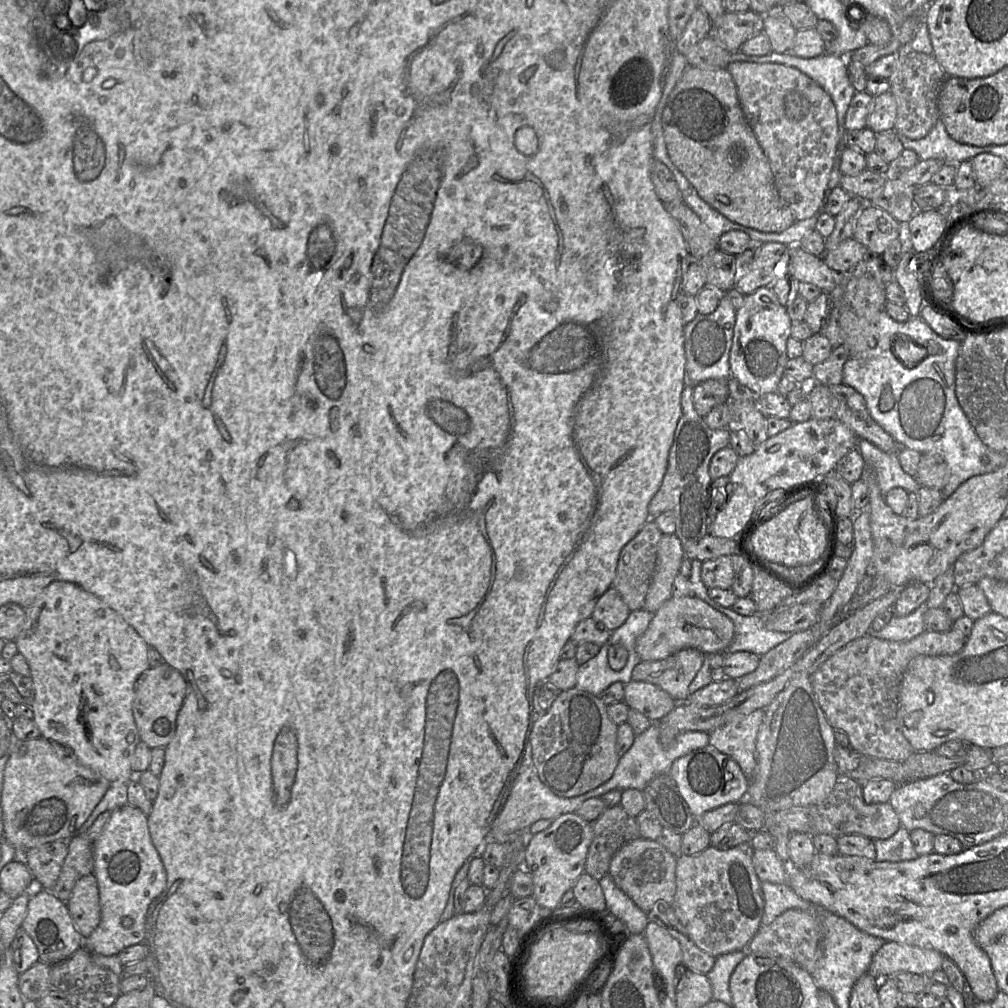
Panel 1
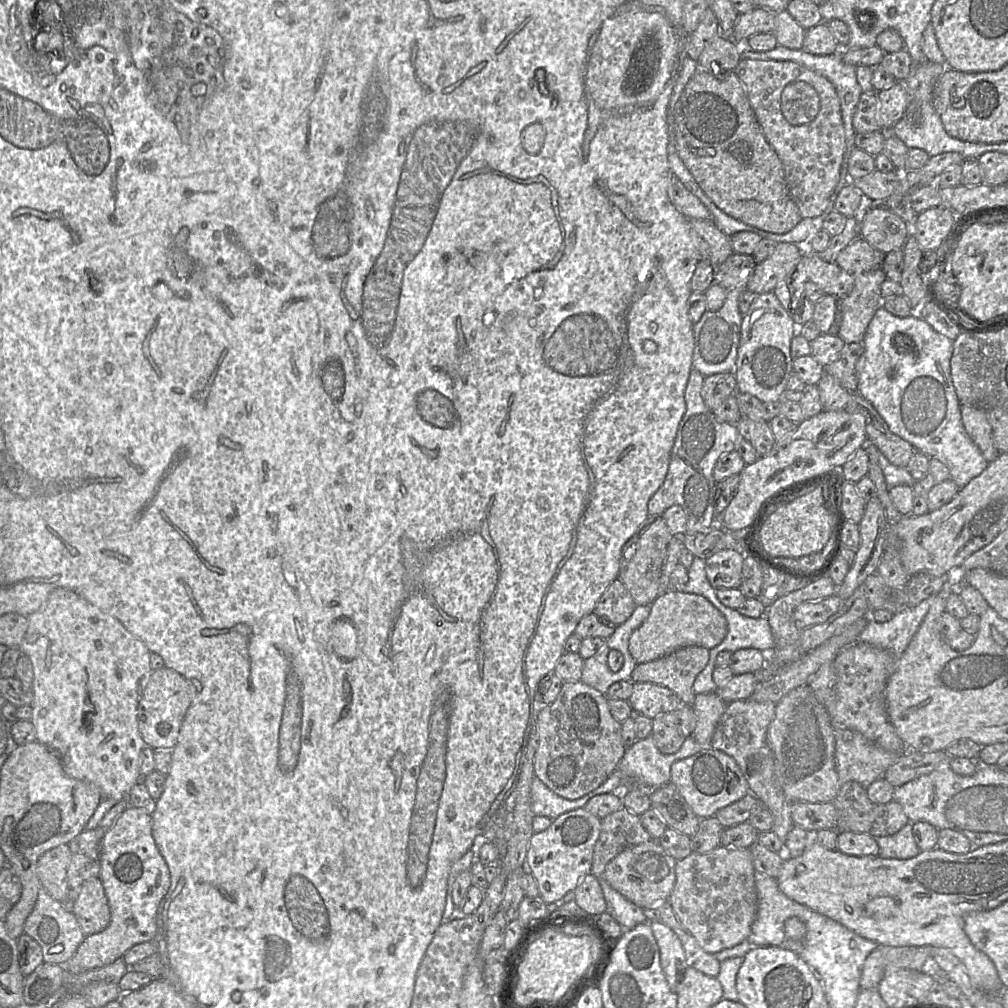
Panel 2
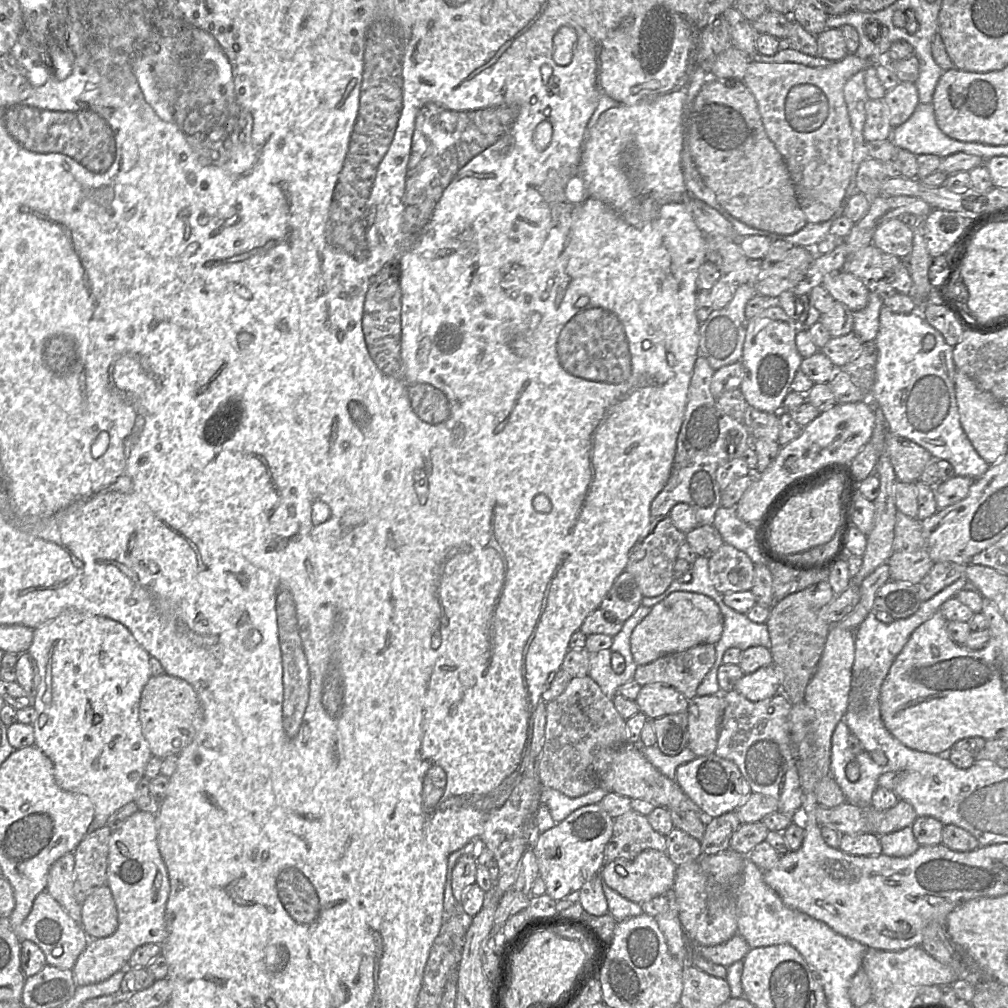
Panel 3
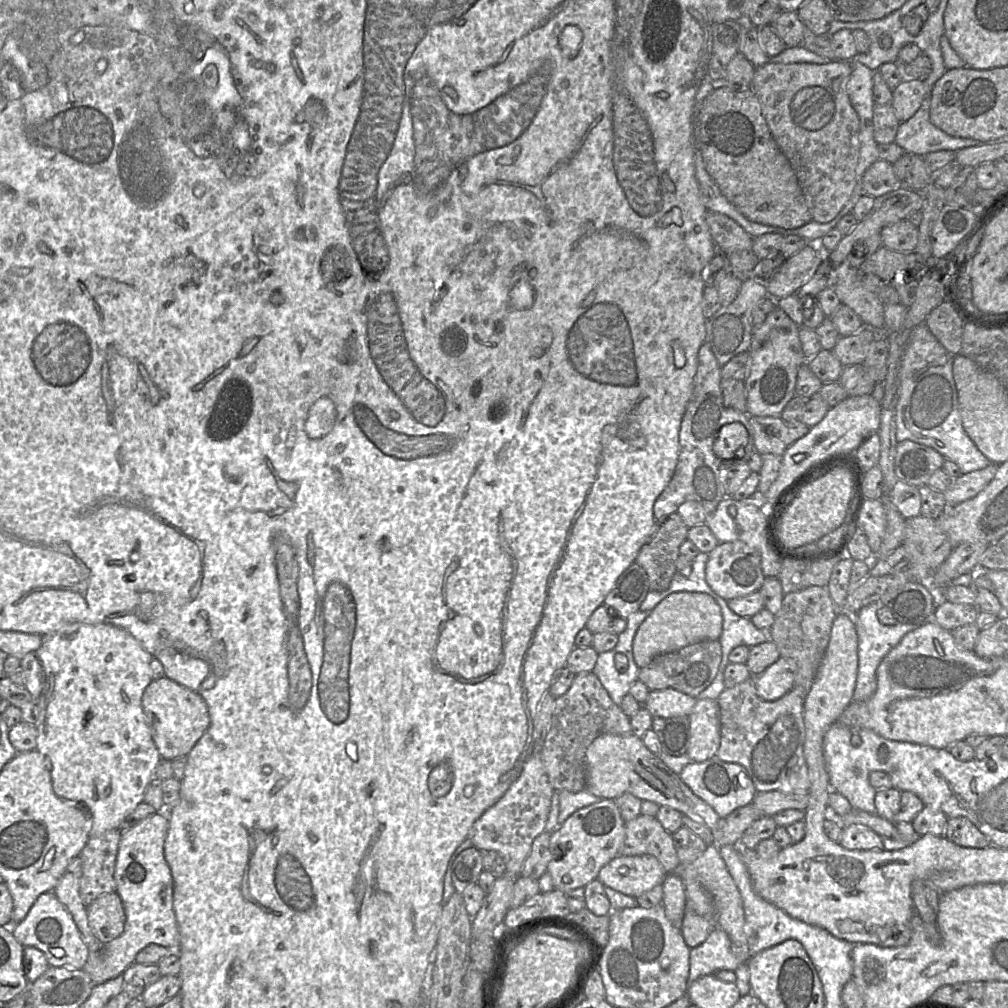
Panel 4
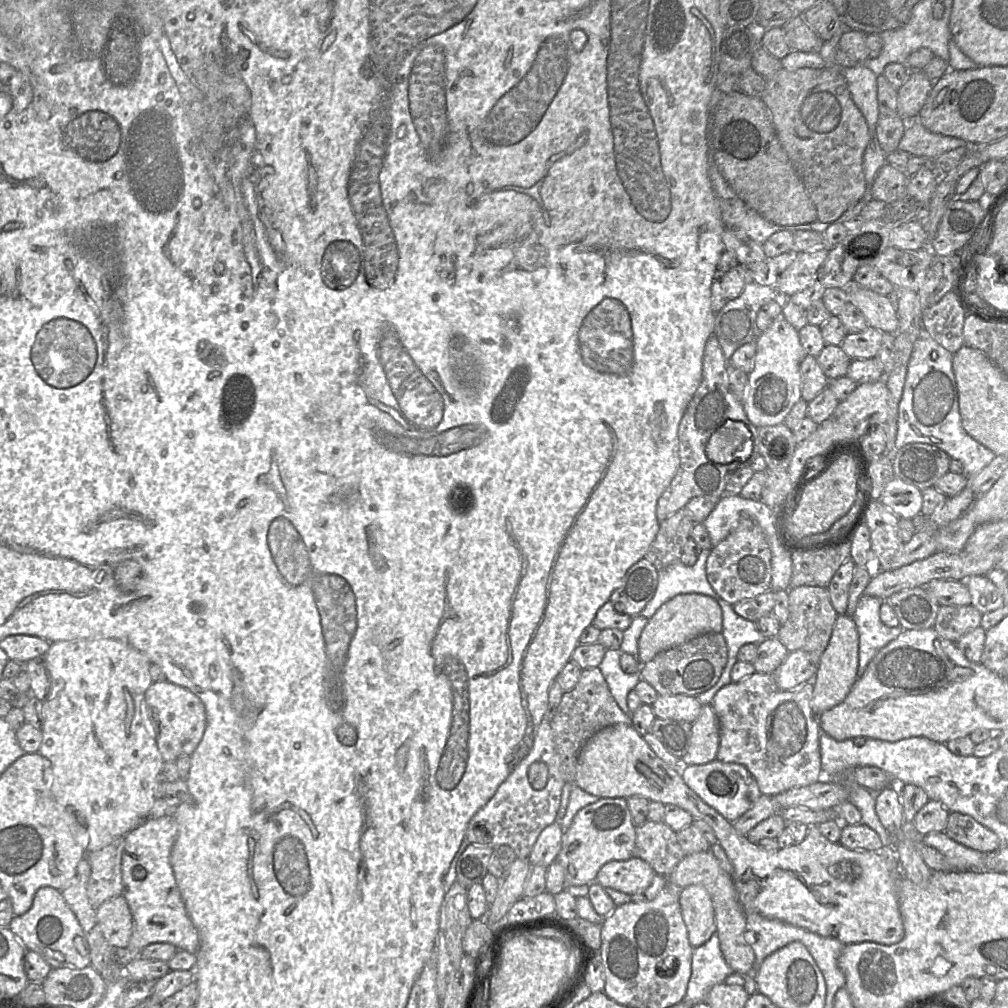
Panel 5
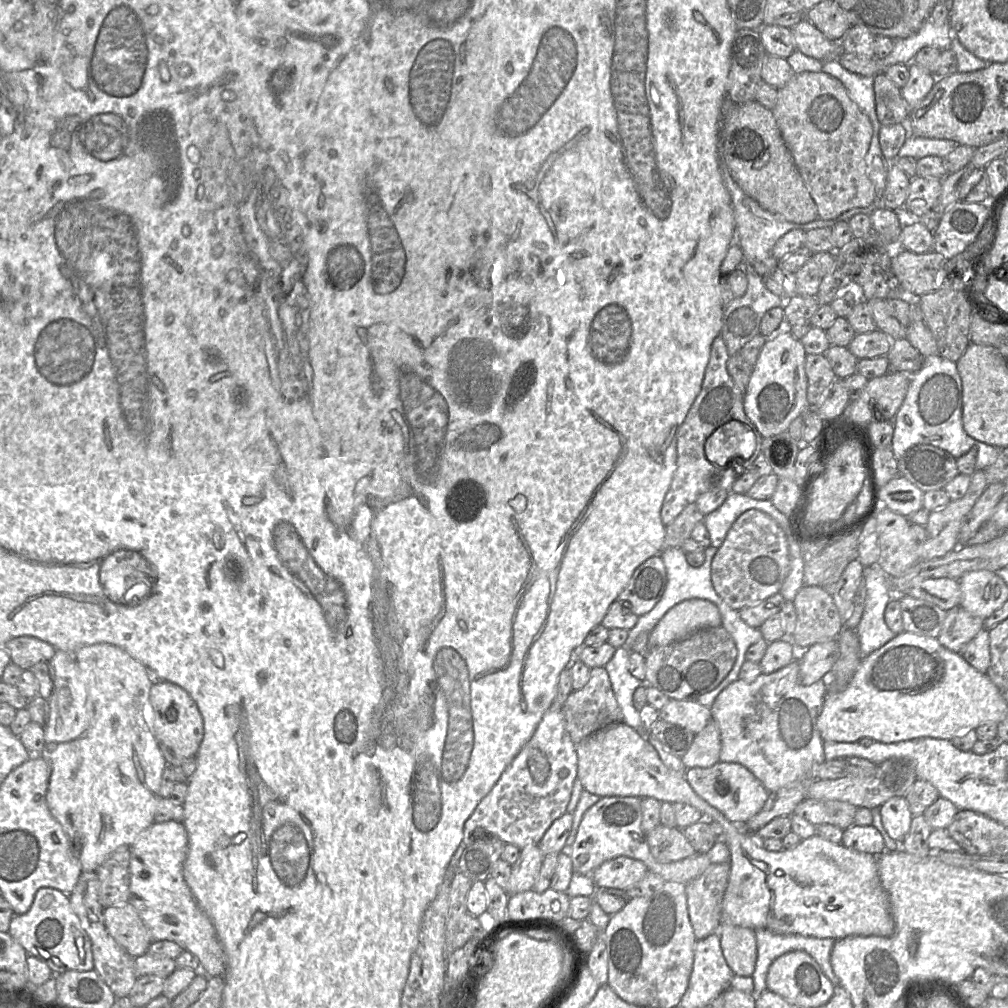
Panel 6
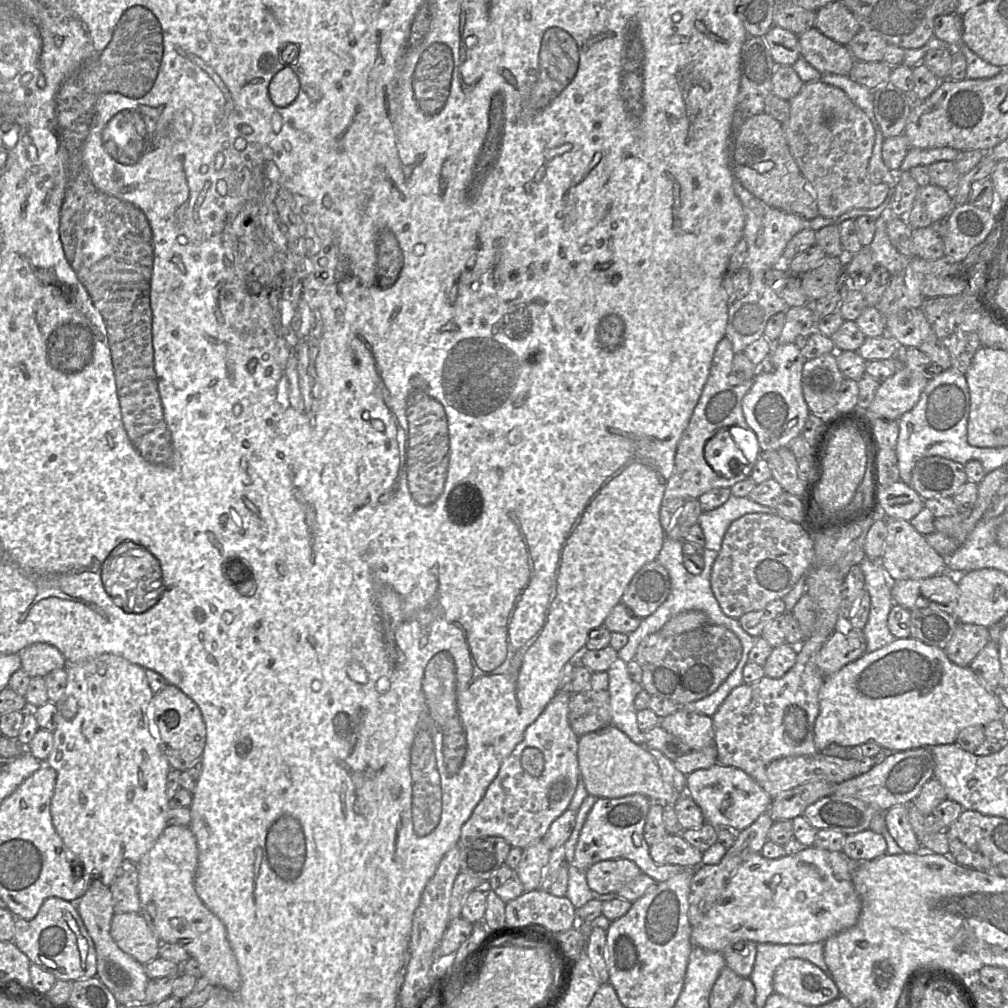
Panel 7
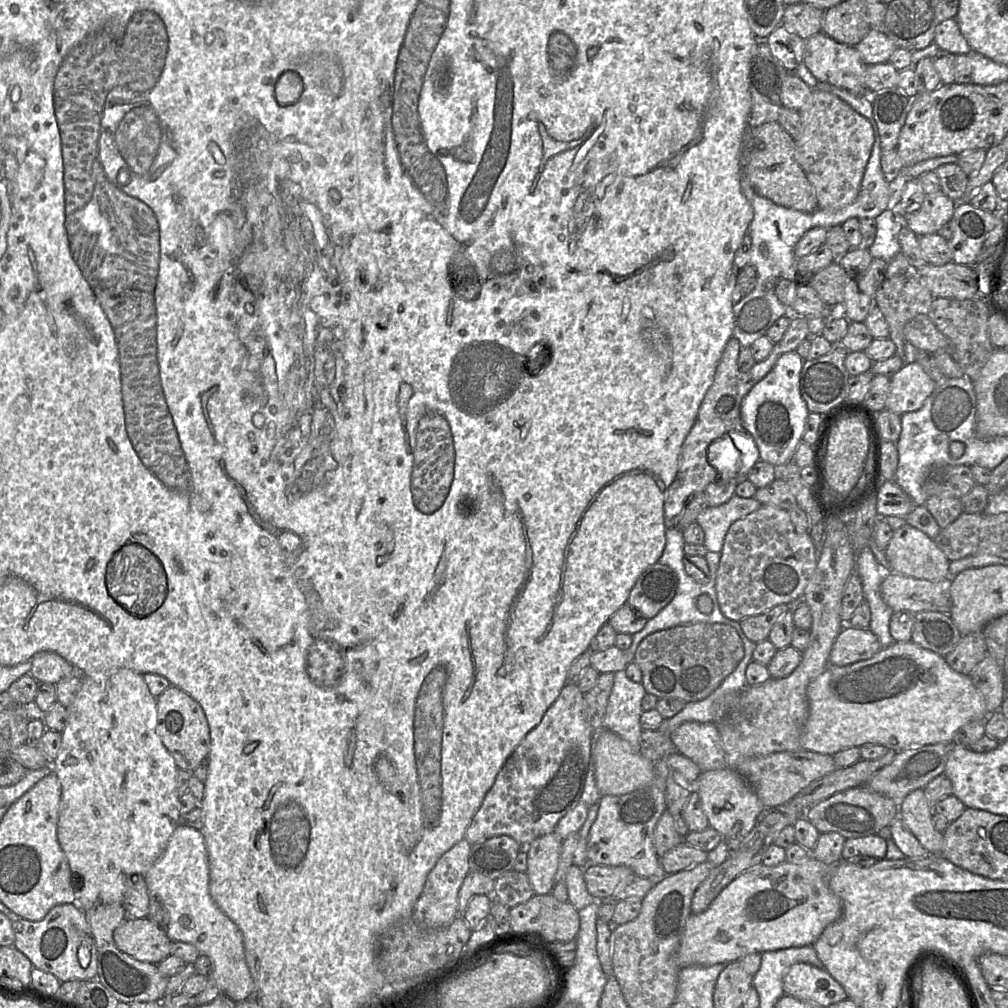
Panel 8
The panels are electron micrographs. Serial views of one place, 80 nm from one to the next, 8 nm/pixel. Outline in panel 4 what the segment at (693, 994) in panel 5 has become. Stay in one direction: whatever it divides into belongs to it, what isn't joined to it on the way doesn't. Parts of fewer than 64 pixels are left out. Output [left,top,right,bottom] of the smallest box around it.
[688,926,738,986]

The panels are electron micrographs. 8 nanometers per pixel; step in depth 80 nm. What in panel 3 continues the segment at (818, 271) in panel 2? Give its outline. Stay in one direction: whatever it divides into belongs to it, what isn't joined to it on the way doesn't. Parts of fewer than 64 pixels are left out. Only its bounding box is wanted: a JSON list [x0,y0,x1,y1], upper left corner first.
[823,270,869,312]

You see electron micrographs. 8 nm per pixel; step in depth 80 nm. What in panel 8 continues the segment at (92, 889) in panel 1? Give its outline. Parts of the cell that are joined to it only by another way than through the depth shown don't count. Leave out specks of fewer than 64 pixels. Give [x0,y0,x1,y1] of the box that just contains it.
[113,918,171,964]

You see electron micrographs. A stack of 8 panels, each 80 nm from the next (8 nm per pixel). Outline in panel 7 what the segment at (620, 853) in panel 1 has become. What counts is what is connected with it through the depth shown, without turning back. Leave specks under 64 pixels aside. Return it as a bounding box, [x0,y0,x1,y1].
[586,859,642,894]

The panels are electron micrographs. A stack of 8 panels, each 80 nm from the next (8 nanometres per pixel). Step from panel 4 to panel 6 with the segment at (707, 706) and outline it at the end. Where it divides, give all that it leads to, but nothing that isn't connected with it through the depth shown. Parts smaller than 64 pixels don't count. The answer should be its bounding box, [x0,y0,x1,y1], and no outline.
[680,720,721,768]

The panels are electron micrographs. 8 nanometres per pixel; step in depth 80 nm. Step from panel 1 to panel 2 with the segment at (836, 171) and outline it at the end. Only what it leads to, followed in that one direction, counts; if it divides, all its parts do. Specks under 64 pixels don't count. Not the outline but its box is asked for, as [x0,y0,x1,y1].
[741,46,863,201]

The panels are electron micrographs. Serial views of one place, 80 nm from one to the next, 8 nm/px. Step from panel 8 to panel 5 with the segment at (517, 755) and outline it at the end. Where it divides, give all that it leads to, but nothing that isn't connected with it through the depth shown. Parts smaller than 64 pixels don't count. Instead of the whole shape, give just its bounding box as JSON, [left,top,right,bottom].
[465,707,565,859]

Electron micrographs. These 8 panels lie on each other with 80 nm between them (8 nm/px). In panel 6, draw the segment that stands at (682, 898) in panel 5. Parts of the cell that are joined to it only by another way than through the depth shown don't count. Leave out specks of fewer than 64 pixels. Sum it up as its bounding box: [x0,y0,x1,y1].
[685,861,730,940]

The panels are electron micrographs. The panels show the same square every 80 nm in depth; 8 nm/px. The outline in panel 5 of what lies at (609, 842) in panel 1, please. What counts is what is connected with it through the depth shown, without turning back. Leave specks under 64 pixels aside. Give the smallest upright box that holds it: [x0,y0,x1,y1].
[634,821,685,876]

